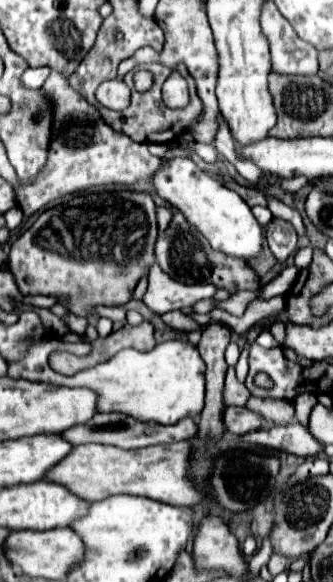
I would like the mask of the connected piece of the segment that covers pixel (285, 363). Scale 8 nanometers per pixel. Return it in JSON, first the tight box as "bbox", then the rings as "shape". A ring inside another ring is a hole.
{"bbox":[245,344,313,400],"shape":[[[251,344],[249,374],[245,380],[245,386],[251,390],[251,394],[293,400],[299,394],[299,384],[313,384],[313,378],[303,374],[299,356],[293,350],[287,350],[287,348],[265,350],[257,344]],[[259,372],[267,374],[273,380],[271,390],[261,390],[255,386],[255,376]]]}

